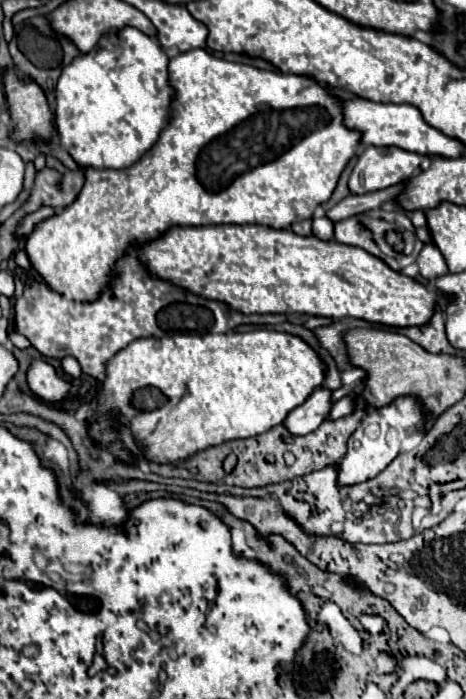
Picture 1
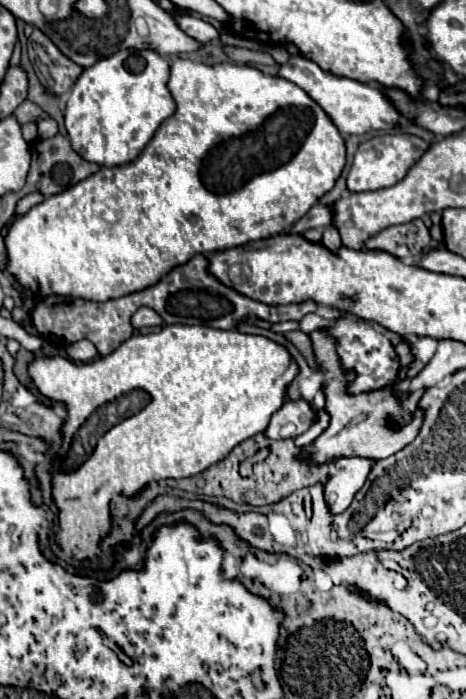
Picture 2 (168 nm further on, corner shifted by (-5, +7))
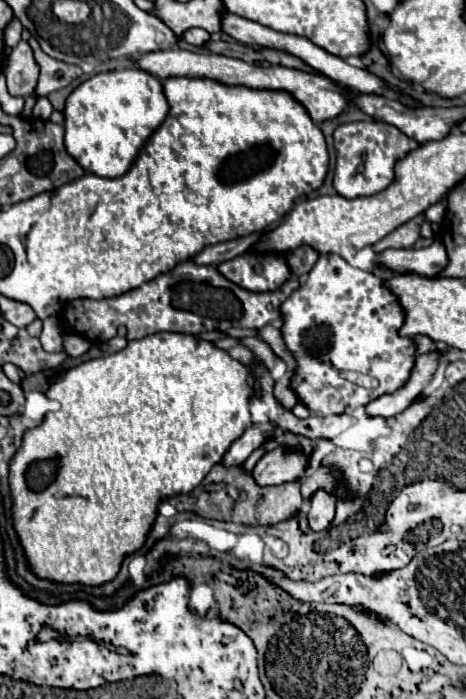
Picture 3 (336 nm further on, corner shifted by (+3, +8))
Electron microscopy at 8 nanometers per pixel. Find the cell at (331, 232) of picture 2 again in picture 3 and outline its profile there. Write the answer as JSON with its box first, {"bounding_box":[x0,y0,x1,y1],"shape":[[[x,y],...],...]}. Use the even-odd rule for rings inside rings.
{"bounding_box":[282,254,416,416],"shape":[[[336,254],[320,256],[314,268],[310,270],[304,284],[300,284],[298,290],[294,290],[286,302],[282,302],[282,340],[290,354],[296,360],[294,376],[290,378],[290,388],[298,396],[300,402],[308,406],[308,410],[330,416],[330,414],[344,414],[354,408],[366,406],[368,402],[392,394],[400,390],[414,368],[416,362],[416,340],[414,338],[402,338],[398,336],[398,330],[404,324],[404,310],[398,302],[398,298],[384,286],[384,278],[374,272],[364,272],[360,268],[350,266],[344,258]],[[342,372],[358,372],[374,378],[378,386],[364,388],[358,386],[346,378],[342,378]]]}

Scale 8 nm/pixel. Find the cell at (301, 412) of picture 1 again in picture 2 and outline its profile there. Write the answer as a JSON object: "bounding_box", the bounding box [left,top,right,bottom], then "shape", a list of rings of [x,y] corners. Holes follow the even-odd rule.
{"bounding_box":[264,397,316,439],"shape":[[[300,397],[296,401],[286,401],[282,409],[272,415],[272,421],[264,433],[270,439],[298,437],[310,429],[310,425],[314,423],[314,413],[316,411],[312,407],[312,401],[306,397]]]}

